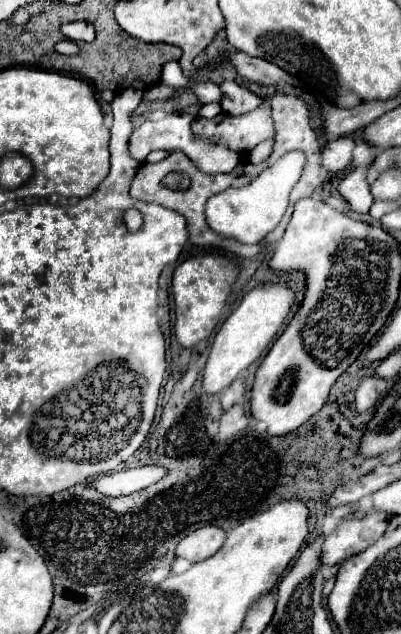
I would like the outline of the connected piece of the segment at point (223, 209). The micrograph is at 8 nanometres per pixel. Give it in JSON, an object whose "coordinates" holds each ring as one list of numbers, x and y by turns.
{"coordinates":[[300,151,286,153,272,167,264,169,250,185,240,187,240,189,230,187,222,193,212,195,206,203,206,221,208,221,208,225,216,233,232,237,240,243,246,243,246,245,260,243,284,217,286,207,288,207,288,195,290,195,292,187,296,185,296,181,300,179,304,163,306,163,304,153,300,153]]}

